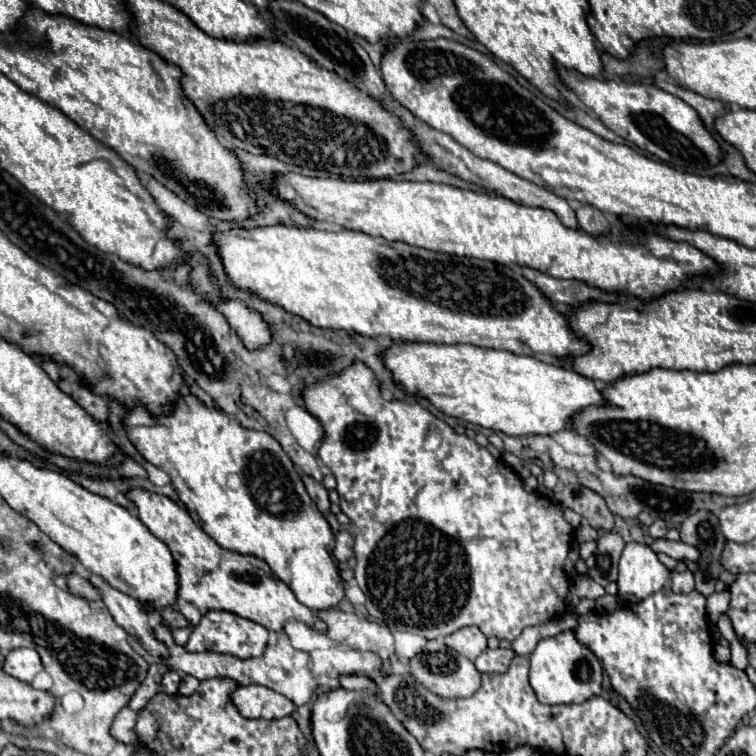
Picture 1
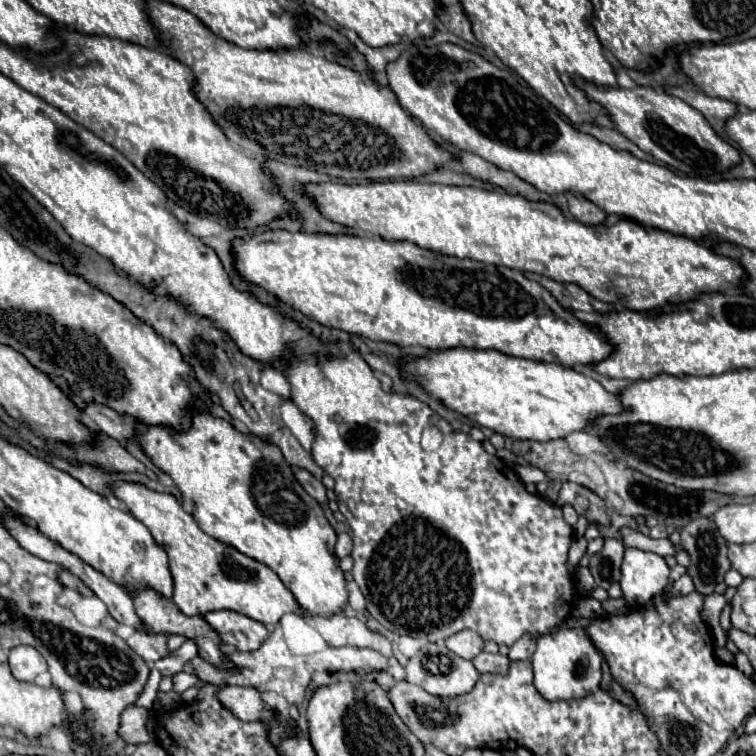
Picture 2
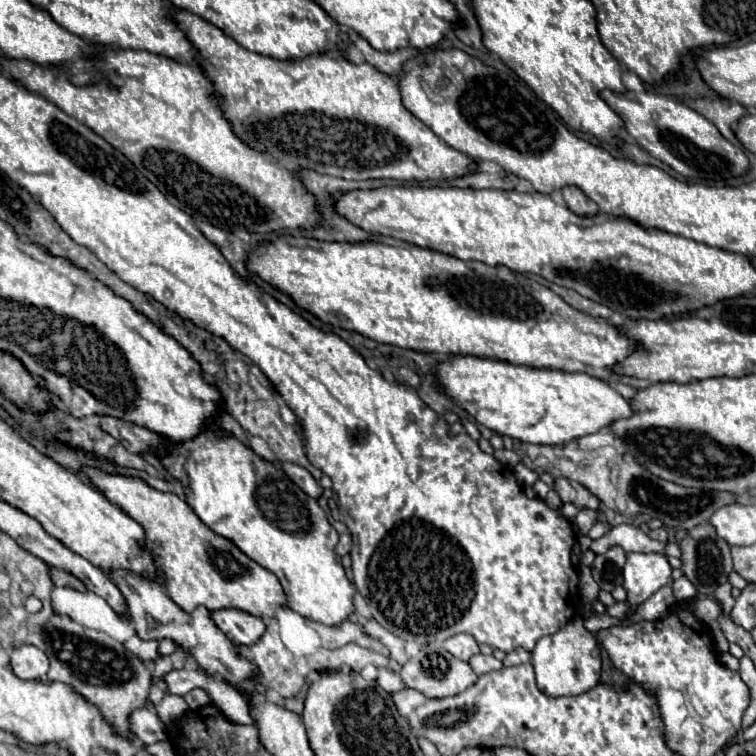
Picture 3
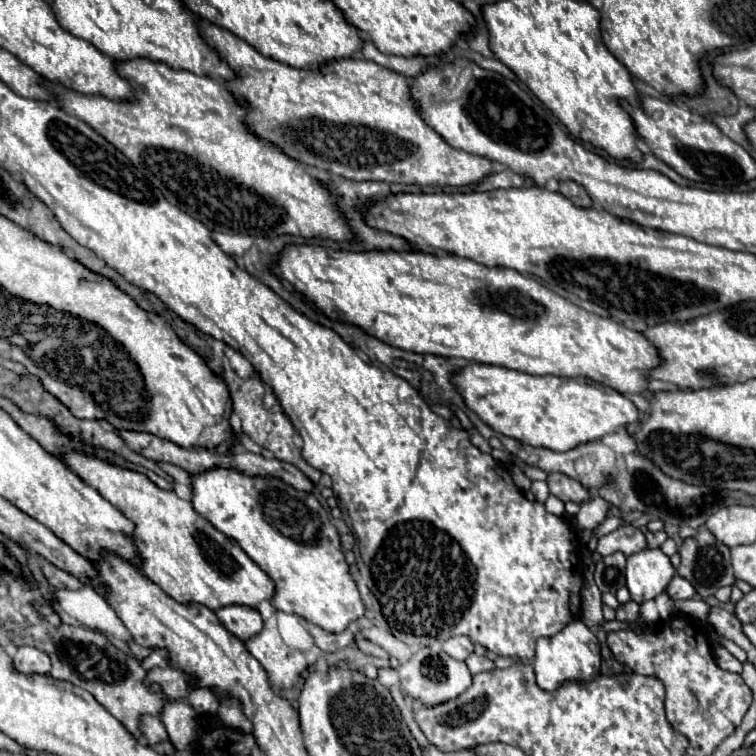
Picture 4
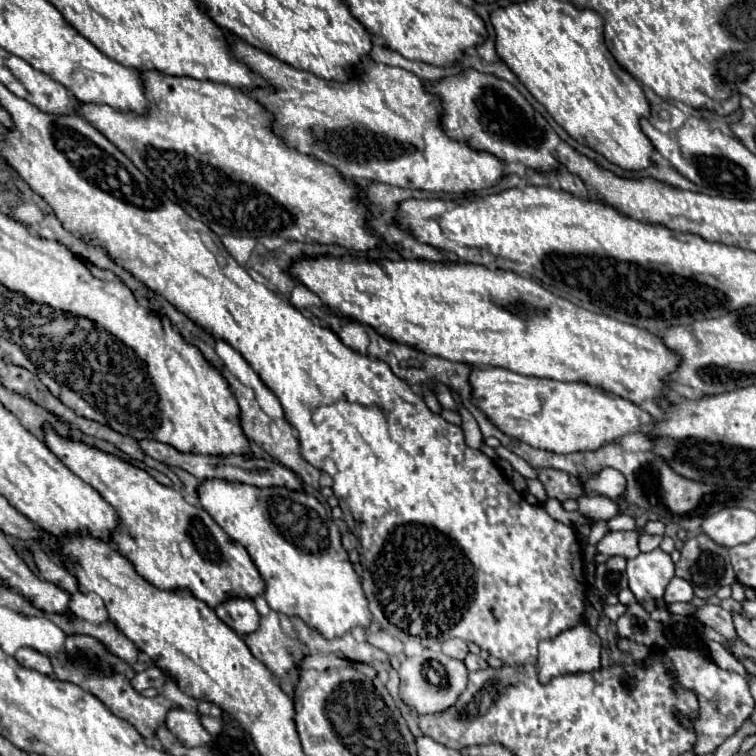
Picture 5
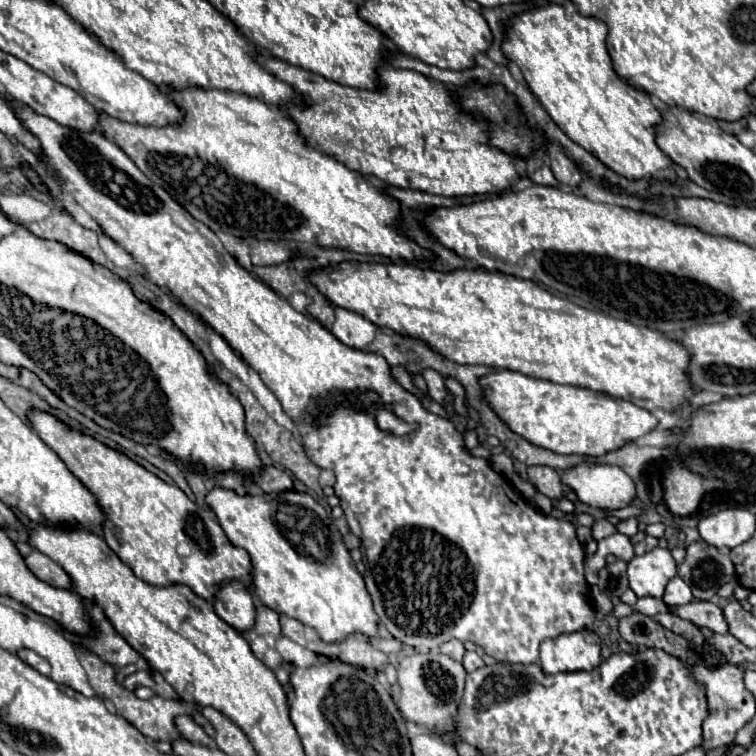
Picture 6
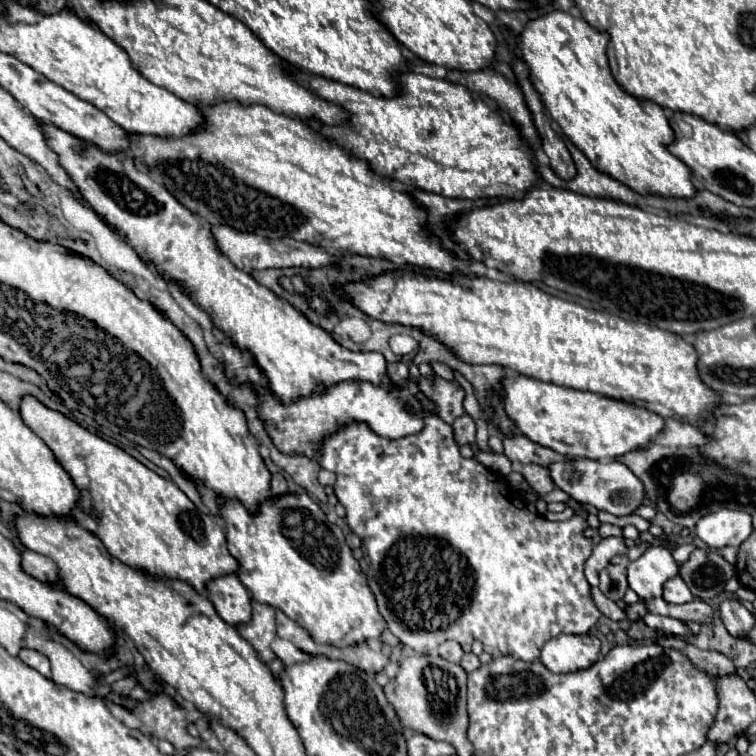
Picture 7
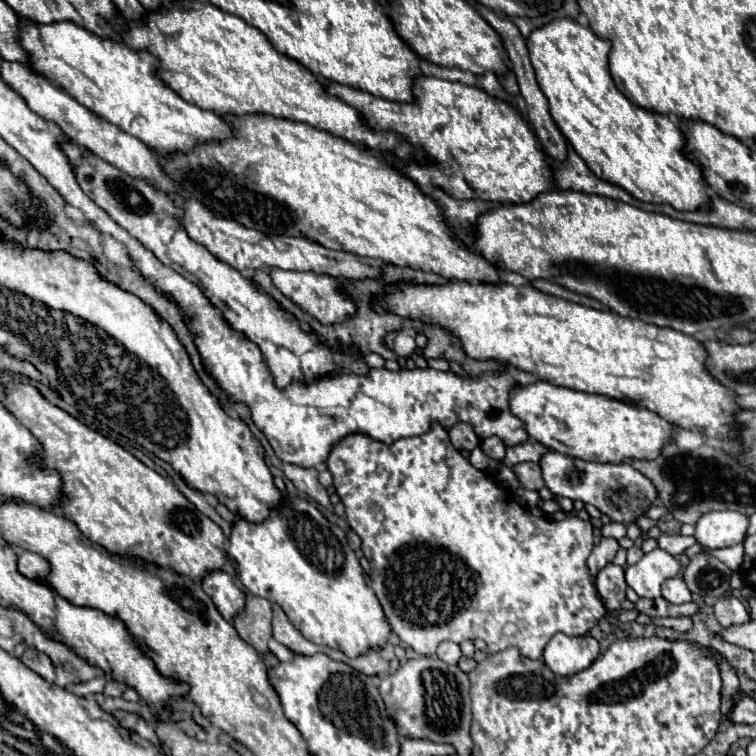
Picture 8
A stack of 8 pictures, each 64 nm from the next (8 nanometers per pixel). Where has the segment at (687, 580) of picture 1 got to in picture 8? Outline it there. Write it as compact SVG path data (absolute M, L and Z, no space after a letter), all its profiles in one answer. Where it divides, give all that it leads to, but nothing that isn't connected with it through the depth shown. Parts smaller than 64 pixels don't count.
M676 576L676 578L670 578L662 584L662 596L672 602L672 604L684 604L684 602L692 602L692 594L686 586L686 582Z

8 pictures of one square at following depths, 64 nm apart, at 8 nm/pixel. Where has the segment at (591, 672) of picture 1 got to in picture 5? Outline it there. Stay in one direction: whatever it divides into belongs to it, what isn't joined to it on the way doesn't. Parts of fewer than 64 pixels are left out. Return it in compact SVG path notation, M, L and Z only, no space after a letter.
M578 624L574 628L568 628L560 632L556 638L540 640L538 644L538 680L542 684L548 684L556 676L566 674L580 674L580 672L594 672L601 668L601 640L594 630L590 630L586 624Z

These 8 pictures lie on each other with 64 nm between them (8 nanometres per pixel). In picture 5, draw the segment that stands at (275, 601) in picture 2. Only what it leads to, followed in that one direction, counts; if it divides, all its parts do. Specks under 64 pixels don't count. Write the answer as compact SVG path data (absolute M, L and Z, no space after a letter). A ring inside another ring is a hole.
M48 426L44 442L76 476L96 488L100 496L116 508L120 524L114 530L112 540L118 546L118 552L124 554L134 564L136 572L150 584L168 592L188 590L210 608L236 596L248 600L264 596L266 584L246 548L228 538L206 510L188 504L178 490L158 484L148 472L134 468L112 454L104 454L82 442L64 440ZM182 542L190 544L190 556L182 554Z

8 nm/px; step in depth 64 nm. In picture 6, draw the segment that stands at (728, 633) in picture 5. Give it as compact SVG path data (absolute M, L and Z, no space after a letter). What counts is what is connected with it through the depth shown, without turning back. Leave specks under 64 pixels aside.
M694 600L690 604L676 606L676 614L698 626L714 630L716 634L728 634L728 622L724 620L724 612L722 612L722 608L718 608L712 602Z

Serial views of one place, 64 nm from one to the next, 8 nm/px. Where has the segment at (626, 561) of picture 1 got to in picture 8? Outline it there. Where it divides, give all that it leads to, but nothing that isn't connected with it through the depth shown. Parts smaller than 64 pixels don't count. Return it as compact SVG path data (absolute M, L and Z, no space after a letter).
M656 548L626 568L628 586L642 598L658 598L664 580L680 572L680 562L662 548Z

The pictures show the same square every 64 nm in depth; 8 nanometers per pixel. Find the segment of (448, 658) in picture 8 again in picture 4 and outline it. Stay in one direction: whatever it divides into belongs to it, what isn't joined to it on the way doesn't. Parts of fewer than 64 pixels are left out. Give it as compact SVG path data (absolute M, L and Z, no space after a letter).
M452 636L444 642L444 652L456 660L466 660L474 652L474 644L468 640L468 636Z

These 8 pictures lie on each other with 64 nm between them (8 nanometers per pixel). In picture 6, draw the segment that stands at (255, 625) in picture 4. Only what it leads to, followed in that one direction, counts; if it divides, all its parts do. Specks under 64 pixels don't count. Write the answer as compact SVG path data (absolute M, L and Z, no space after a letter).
M224 582L214 600L216 614L236 628L238 632L246 632L256 622L256 608L252 604L252 594L242 582Z

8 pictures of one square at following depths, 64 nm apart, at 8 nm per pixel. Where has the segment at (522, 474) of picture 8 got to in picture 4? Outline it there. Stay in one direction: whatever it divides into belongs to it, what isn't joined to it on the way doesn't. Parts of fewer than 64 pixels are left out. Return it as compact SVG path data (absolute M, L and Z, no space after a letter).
M558 472L548 474L548 486L550 486L550 494L558 496L562 502L572 500L576 504L582 504L590 500L590 492L578 480L572 480L564 474Z

